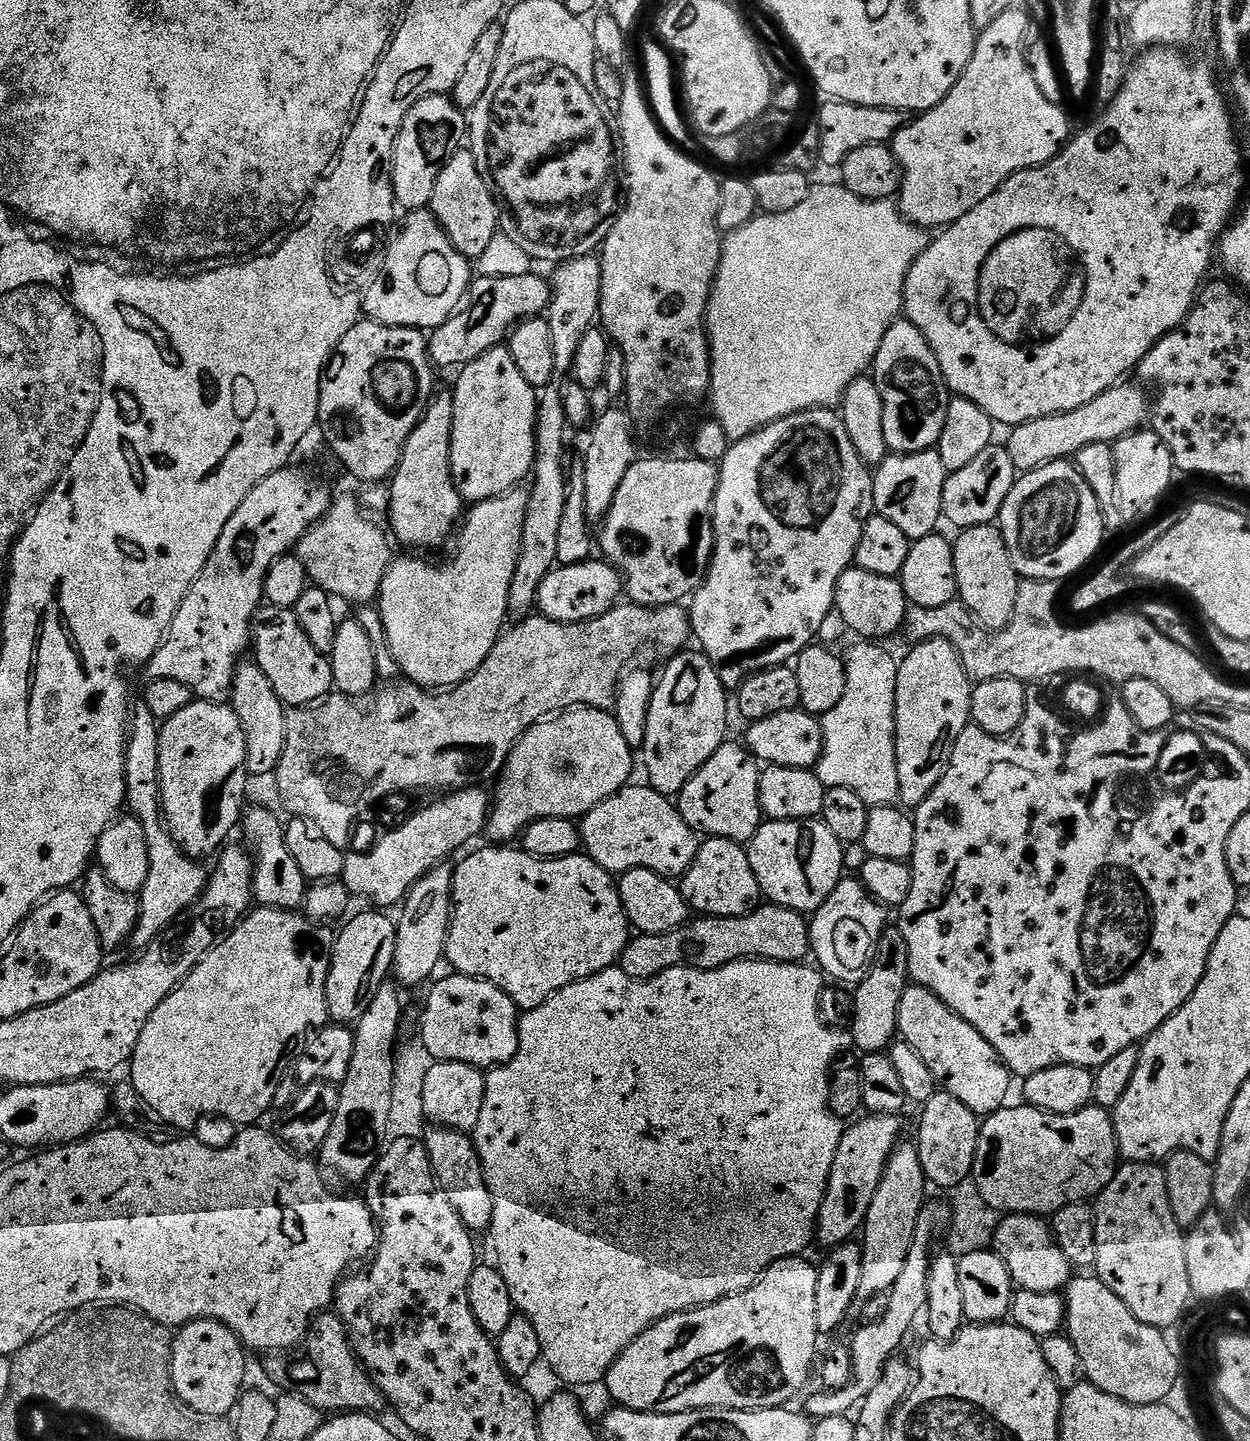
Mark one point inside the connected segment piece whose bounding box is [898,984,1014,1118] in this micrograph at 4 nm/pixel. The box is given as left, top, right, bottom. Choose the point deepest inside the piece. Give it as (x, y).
(963, 1063)

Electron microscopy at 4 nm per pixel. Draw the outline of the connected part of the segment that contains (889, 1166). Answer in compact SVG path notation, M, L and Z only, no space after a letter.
M915 1143L897 1144L886 1162L882 1182L878 1182L874 1202L870 1202L870 1210L864 1219L862 1282L858 1286L857 1301L863 1302L875 1296L885 1295L888 1289L894 1286L898 1274L902 1274L903 1268L906 1267L906 1254L910 1254L910 1246L914 1242L918 1214L926 1203L924 1188L926 1189L926 1181Z

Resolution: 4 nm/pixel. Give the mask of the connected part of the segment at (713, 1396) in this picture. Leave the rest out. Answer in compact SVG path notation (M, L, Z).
M803 1255L782 1258L774 1262L765 1270L750 1286L750 1290L734 1294L730 1298L722 1298L713 1304L707 1304L701 1308L692 1308L688 1312L679 1312L673 1316L667 1316L659 1320L657 1324L652 1324L610 1366L606 1377L608 1392L616 1399L615 1403L621 1408L629 1408L635 1412L692 1412L696 1408L733 1408L750 1412L754 1408L778 1408L787 1405L788 1400L792 1400L804 1388L804 1383L808 1380L808 1375L813 1375L814 1365L818 1360L818 1351L816 1352L816 1339L818 1339L818 1322L814 1322L814 1309L816 1292L818 1290L818 1268L815 1263L804 1260Z

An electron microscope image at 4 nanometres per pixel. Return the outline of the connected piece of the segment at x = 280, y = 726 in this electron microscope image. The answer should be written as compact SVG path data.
M241 662L236 665L236 673L232 679L230 707L238 714L242 722L242 730L246 734L246 766L249 777L271 777L280 765L282 750L286 746L286 706L278 698L274 686L270 686L270 678L255 662Z

